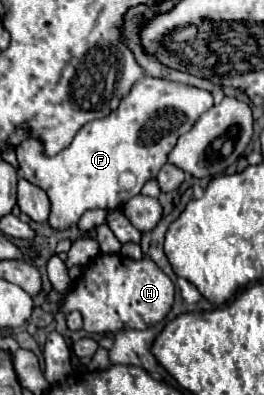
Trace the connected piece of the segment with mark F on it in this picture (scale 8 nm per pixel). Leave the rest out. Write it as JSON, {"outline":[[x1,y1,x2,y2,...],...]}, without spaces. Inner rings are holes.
{"outline":[[145,75,133,85,129,95,125,99,121,99,121,103,115,111,111,111,103,119,95,119,95,121,89,121,87,125,83,125,81,131,75,135,73,143,67,149,59,151,57,155,47,157,43,153,43,141,39,137,25,139,17,147,17,163,21,167,21,169,17,169,19,177,27,179,29,183,35,183,37,187,41,187,49,195,49,201,51,201,49,225,53,229,63,231,63,229,75,225,85,211,115,209,115,207,125,205,131,197,135,197,141,191,141,187,145,185,145,181,155,177,159,173,159,169,167,163,167,155,177,145,177,139,181,135,185,135,187,131,191,131,193,125,197,123,199,115,205,113,209,107,213,107,213,95,205,89],[125,171,135,175,135,187,133,189,123,189,119,185,119,177]]}

